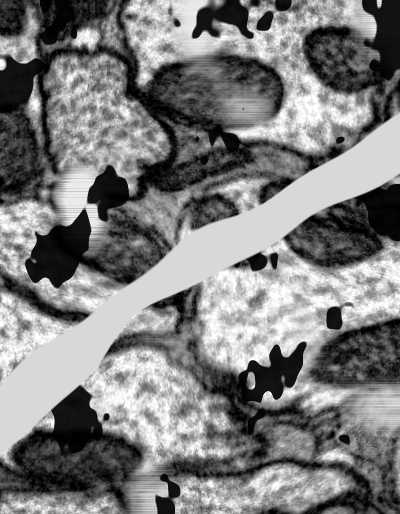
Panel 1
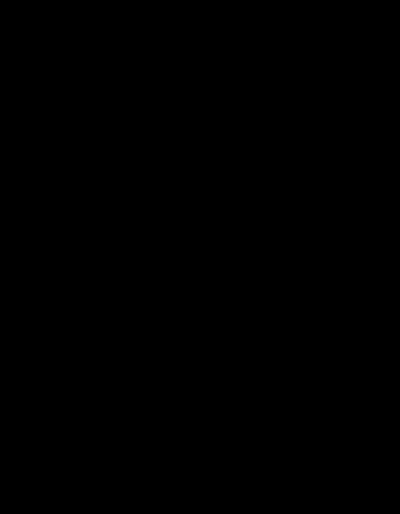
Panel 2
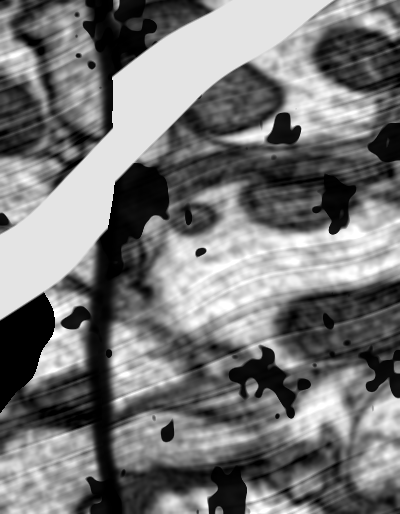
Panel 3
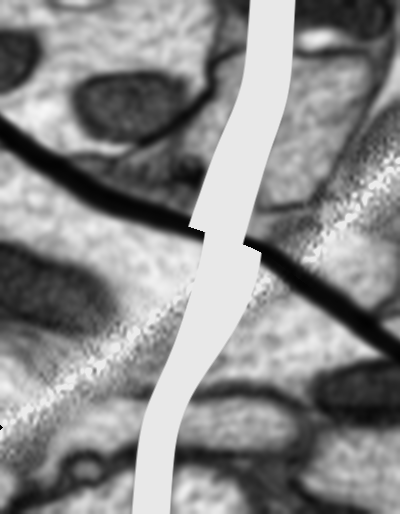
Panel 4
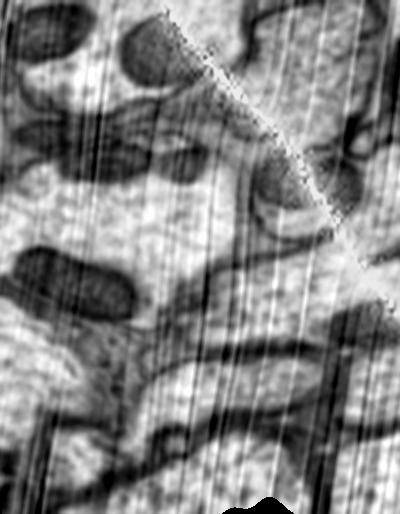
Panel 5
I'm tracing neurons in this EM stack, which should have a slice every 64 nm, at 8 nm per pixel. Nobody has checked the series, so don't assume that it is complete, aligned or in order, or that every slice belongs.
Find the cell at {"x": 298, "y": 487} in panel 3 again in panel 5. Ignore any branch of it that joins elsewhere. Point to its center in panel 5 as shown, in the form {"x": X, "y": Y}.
{"x": 173, "y": 445}

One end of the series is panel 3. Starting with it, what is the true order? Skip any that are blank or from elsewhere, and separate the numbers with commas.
3, 1, 4, 5

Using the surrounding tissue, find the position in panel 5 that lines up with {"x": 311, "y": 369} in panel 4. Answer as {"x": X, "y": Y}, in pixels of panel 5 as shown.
{"x": 330, "y": 314}

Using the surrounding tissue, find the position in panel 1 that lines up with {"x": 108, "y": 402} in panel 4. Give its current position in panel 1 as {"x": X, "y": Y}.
{"x": 303, "y": 461}

